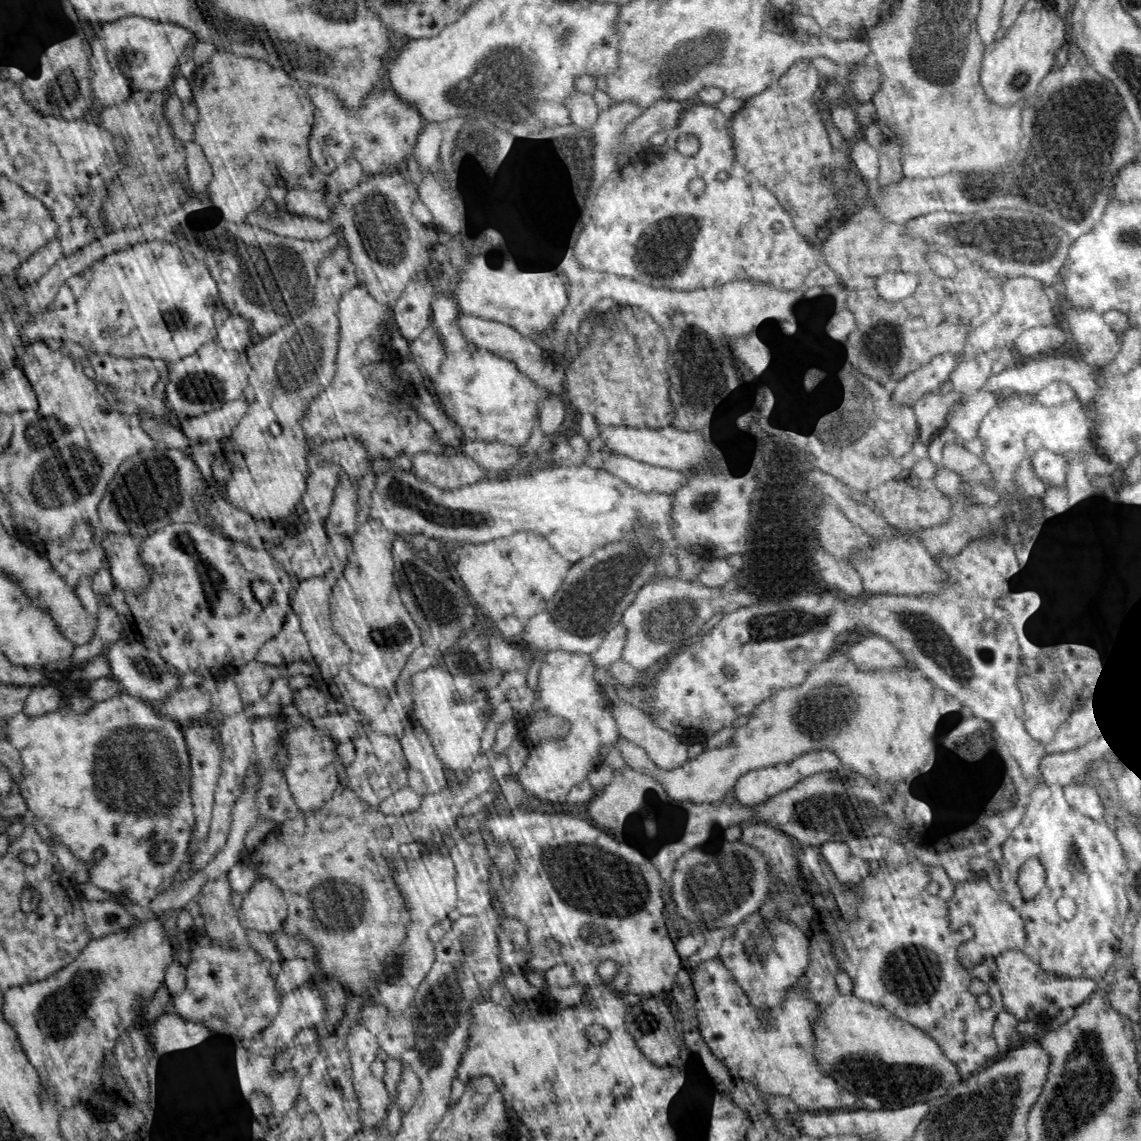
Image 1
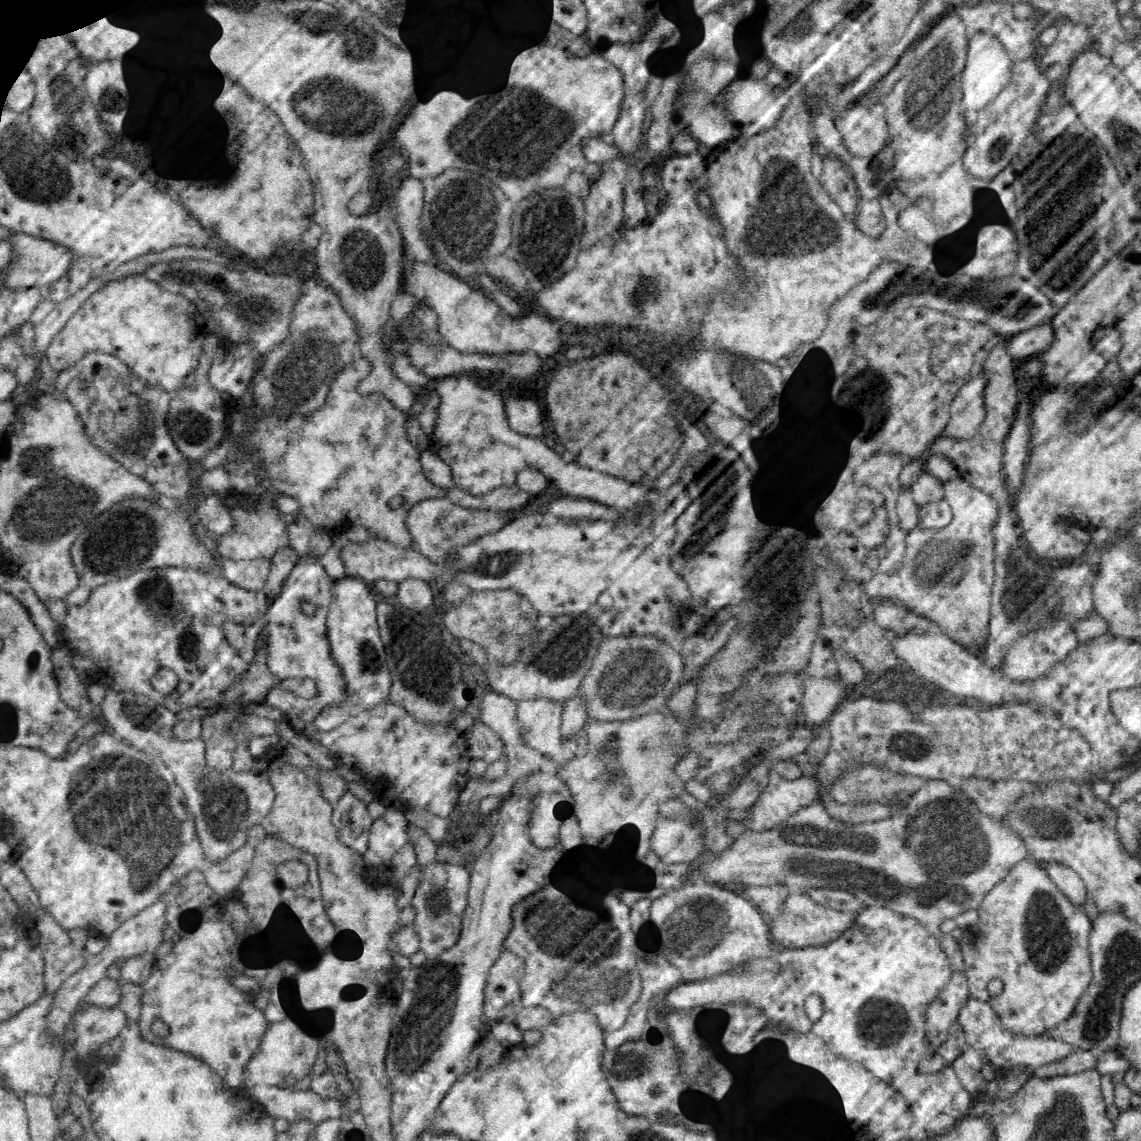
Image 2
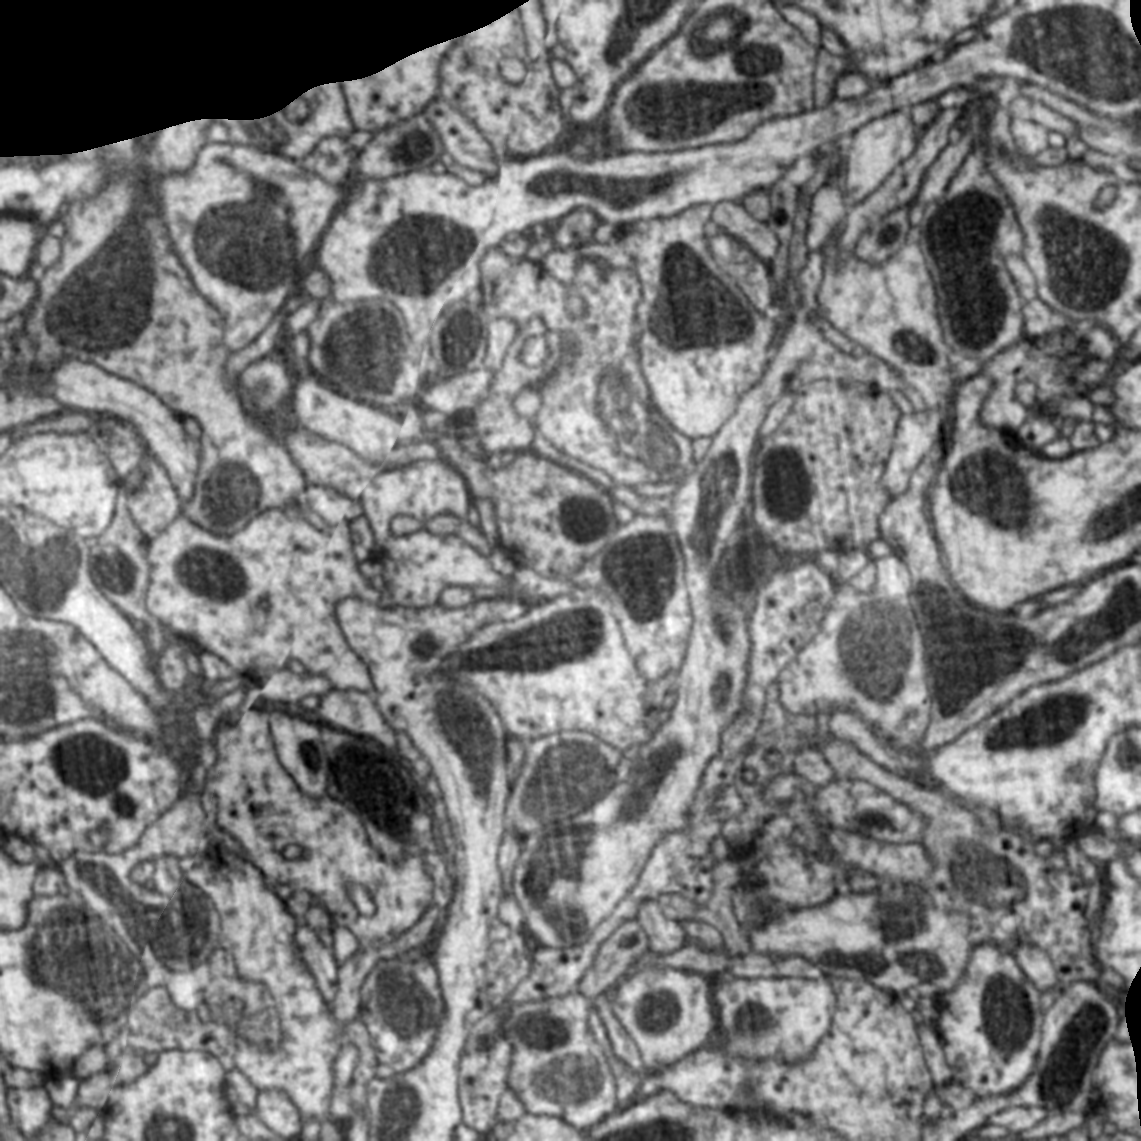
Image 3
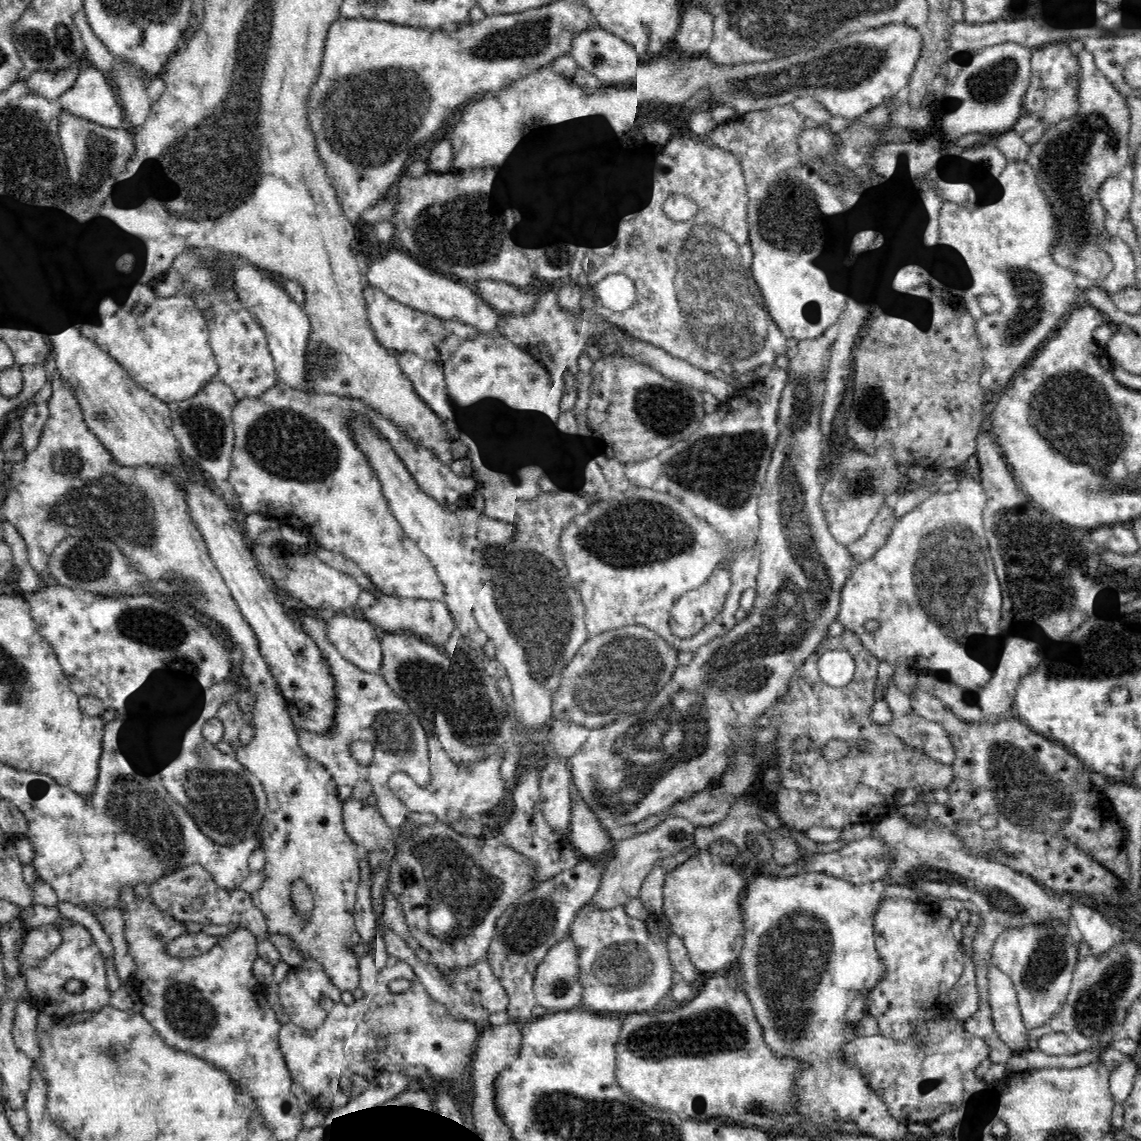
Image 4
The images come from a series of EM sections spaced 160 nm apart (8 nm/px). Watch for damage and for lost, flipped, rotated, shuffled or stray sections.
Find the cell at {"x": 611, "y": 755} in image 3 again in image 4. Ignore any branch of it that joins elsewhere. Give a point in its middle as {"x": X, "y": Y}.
{"x": 616, "y": 674}

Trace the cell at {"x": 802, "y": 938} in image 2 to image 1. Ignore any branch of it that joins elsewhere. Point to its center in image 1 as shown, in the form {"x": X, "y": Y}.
{"x": 850, "y": 870}

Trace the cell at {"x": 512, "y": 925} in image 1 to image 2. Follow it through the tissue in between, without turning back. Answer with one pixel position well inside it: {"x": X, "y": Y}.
{"x": 502, "y": 997}

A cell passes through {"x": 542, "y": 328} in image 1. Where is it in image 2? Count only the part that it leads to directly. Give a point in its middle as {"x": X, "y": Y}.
{"x": 468, "y": 321}

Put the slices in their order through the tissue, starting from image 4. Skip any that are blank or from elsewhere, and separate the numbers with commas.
4, 3, 2, 1

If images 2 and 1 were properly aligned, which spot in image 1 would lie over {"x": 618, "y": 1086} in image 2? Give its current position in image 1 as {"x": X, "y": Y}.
{"x": 651, "y": 1035}

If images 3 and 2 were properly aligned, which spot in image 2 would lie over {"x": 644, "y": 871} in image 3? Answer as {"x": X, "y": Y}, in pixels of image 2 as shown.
{"x": 695, "y": 782}

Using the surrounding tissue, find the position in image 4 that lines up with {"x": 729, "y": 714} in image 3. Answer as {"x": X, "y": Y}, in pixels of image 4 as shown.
{"x": 796, "y": 620}

